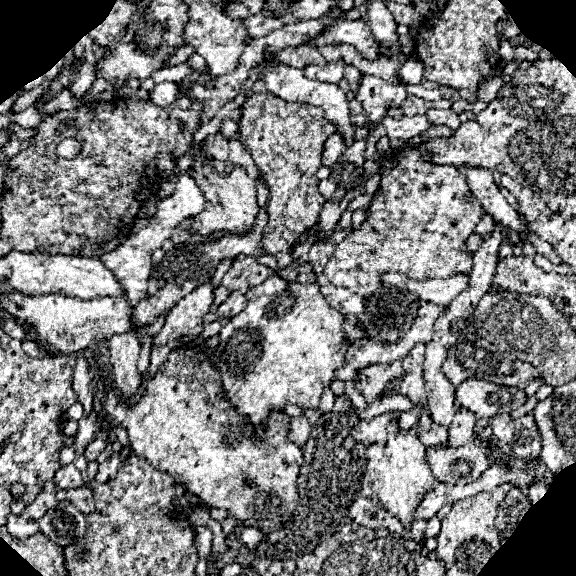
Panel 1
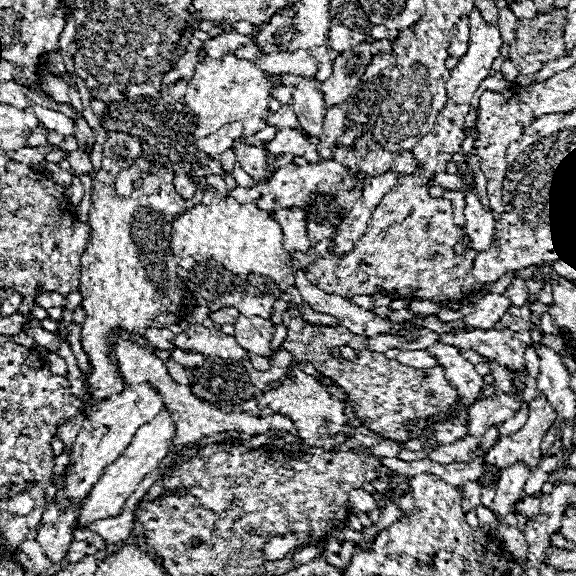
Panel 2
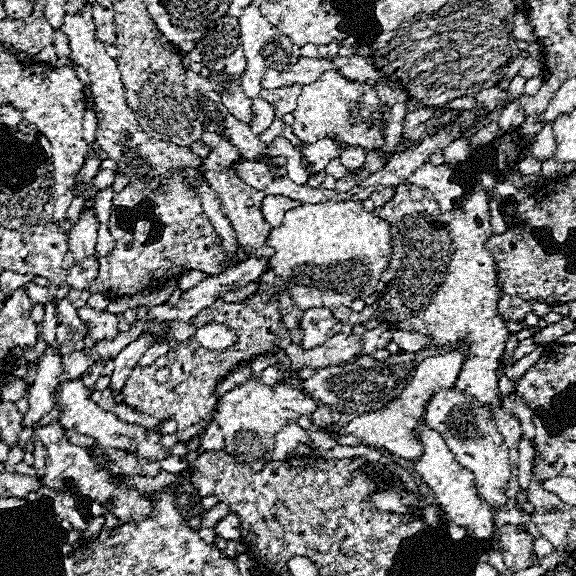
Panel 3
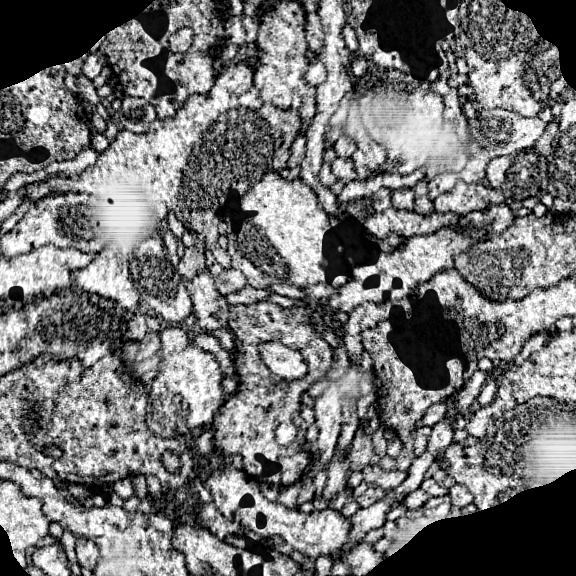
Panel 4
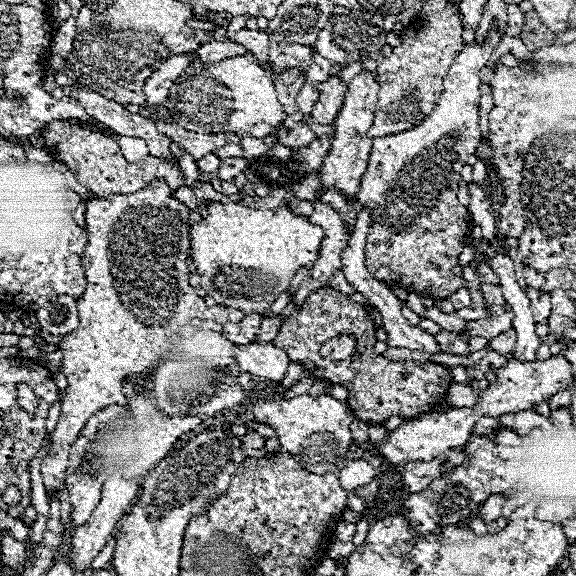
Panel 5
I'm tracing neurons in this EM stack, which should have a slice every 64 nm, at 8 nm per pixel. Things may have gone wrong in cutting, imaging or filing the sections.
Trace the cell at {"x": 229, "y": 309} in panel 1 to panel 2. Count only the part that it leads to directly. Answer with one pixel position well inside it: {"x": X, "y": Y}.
{"x": 228, "y": 316}

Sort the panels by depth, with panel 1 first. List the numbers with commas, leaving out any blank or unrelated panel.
1, 2, 3, 4, 5

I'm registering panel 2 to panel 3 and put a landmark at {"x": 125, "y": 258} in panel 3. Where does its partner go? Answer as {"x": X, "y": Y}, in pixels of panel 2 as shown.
{"x": 442, "y": 266}

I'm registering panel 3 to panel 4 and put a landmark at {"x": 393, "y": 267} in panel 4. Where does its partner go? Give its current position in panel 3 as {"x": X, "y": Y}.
{"x": 242, "y": 191}

